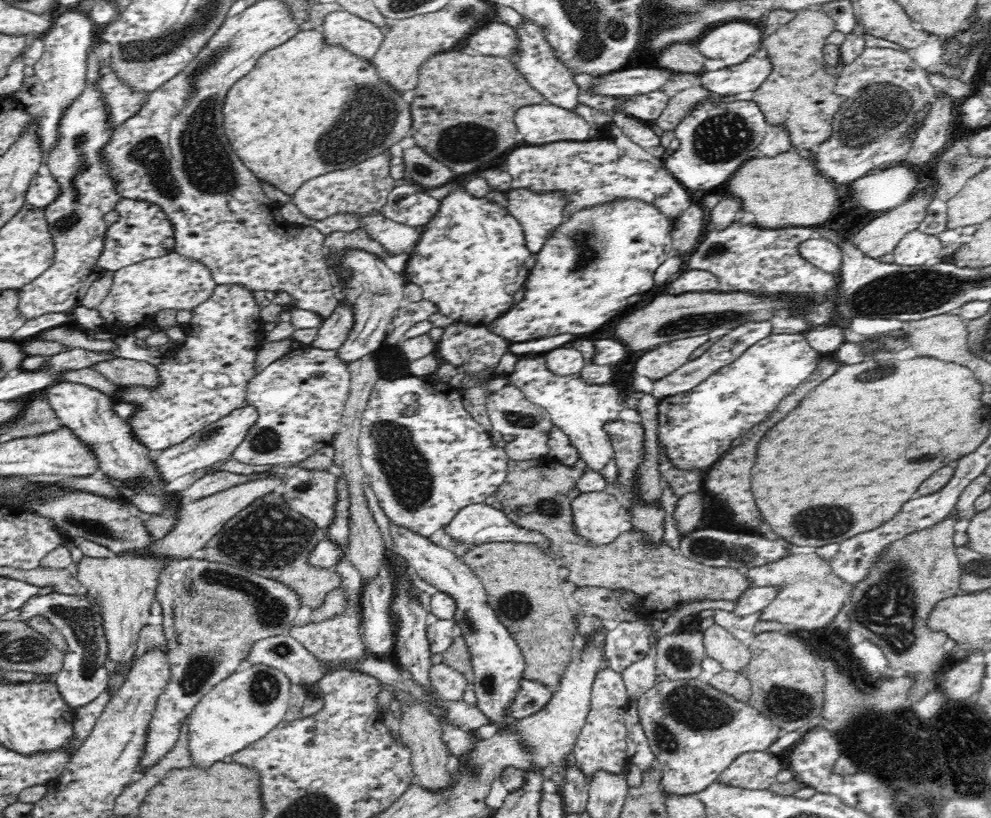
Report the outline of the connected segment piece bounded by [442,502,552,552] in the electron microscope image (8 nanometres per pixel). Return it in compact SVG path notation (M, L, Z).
M484 502L464 506L464 508L452 518L452 522L450 522L446 528L442 529L446 534L449 534L452 539L460 541L460 544L469 544L471 547L491 542L522 542L536 544L548 552L552 549L549 540L541 532L518 526L518 524L505 515L502 509L494 509L492 505L486 505Z

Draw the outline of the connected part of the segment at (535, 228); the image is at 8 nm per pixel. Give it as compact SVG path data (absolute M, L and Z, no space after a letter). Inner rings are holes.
M512 188L506 193L508 199L507 211L521 224L525 236L526 246L532 253L542 250L548 234L564 222L564 209L567 203L563 192L546 192L546 194L536 194L529 188Z

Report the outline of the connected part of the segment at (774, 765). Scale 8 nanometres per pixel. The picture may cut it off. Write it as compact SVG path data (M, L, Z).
M765 751L740 754L720 772L716 781L748 790L766 790L774 784L782 764L777 756Z

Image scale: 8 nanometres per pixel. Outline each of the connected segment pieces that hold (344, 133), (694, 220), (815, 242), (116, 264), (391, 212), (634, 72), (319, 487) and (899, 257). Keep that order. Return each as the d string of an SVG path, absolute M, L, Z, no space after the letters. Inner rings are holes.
M316 28L299 30L284 44L264 52L254 68L228 90L222 110L223 129L234 152L256 178L294 195L307 180L360 164L388 151L405 136L410 137L411 104L401 95L378 76L371 61L341 46L326 44L323 33Z
M691 204L688 208L674 220L671 230L673 240L673 250L678 250L680 254L690 252L698 242L704 232L704 224L708 222L708 212L699 205Z
M810 238L798 246L804 259L823 271L839 275L842 266L842 251L830 238Z
M121 198L114 206L114 210L120 218L114 224L108 225L108 230L106 230L104 248L102 248L102 254L98 256L98 265L102 269L116 272L120 268L142 262L142 260L164 256L173 251L175 240L172 223L157 204Z
M400 184L389 192L380 213L408 226L424 226L436 216L440 203L440 200L418 190L418 185Z
M638 66L620 69L590 80L591 94L600 96L638 96L660 88L673 78L665 68Z
M302 468L288 477L279 492L292 510L325 529L334 518L337 480L337 471L333 469Z
M920 230L908 232L892 250L895 263L900 266L922 266L939 260L942 243L937 235L926 235Z

